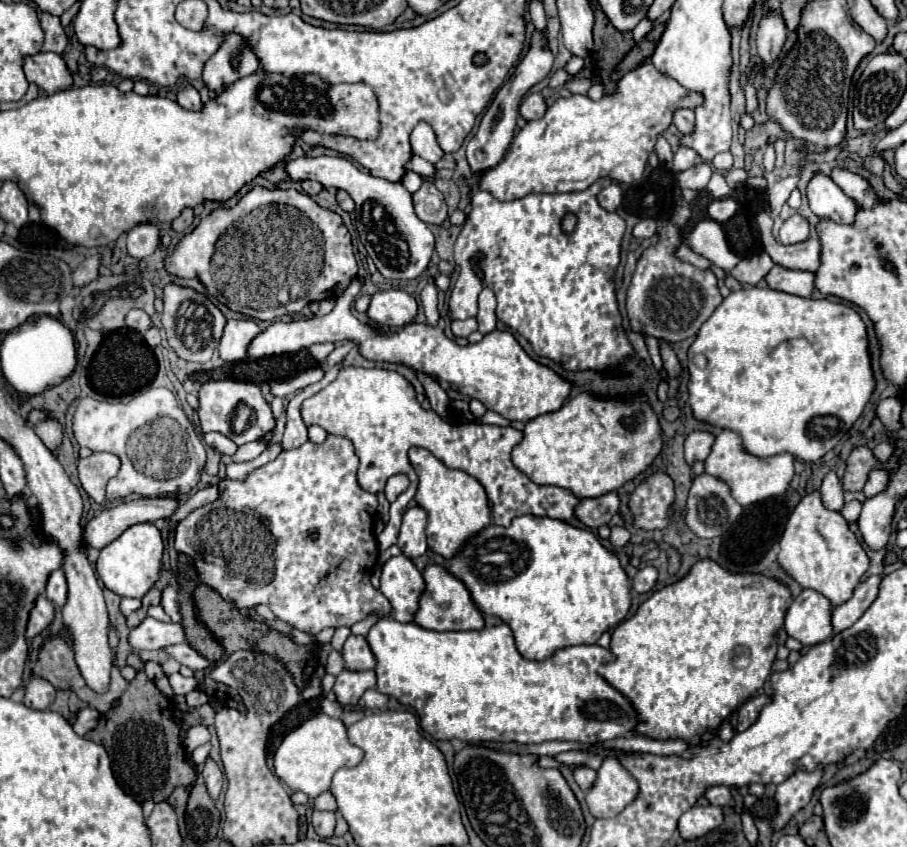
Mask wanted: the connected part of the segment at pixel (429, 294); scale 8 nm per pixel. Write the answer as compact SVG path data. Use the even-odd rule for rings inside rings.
M433 283L425 285L425 289L421 291L421 301L423 301L427 323L435 327L439 321L439 311L437 311L437 287Z

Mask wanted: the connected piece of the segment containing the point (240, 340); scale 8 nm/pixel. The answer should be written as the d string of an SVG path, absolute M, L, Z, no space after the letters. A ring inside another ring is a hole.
M229 319L219 343L219 355L227 361L245 359L247 347L259 331L261 329L253 319Z

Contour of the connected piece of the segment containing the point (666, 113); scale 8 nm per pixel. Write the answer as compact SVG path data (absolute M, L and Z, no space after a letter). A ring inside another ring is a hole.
M645 61L637 69L623 75L617 83L613 95L603 95L599 101L593 101L585 95L559 97L541 119L529 121L513 139L505 159L487 169L483 177L475 179L475 189L485 189L493 193L499 201L515 201L529 193L571 193L583 191L593 185L599 177L611 177L619 183L639 181L649 155L655 151L657 137L663 135L673 123L677 109L697 109L703 105L703 95L683 89L673 77L659 73L651 61Z

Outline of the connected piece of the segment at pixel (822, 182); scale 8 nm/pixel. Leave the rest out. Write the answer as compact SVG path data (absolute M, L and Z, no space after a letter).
M815 173L809 179L807 199L811 211L817 217L829 217L837 223L851 223L855 211L859 209L857 203L851 197L847 197L829 175L823 173Z

